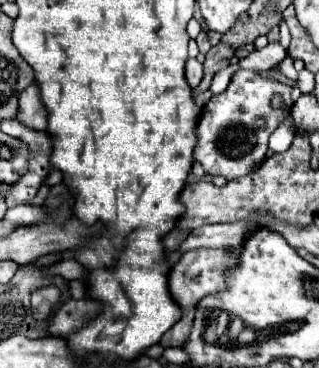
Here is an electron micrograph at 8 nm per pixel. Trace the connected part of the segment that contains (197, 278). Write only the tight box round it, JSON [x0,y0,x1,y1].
[162,248,238,348]

